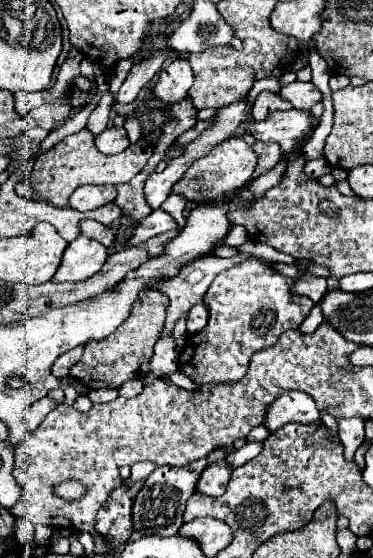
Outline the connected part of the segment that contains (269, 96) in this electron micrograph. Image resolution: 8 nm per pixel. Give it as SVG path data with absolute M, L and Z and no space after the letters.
M261 91L253 103L251 115L255 121L265 121L273 111L285 111L285 109L291 109L291 105L287 101L283 101L277 93Z

